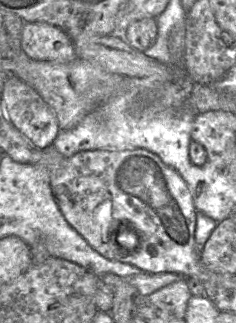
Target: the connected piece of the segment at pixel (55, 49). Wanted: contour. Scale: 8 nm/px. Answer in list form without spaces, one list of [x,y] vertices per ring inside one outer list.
[[[24,22],[20,41],[23,52],[34,60],[67,63],[76,58],[70,37],[48,23]]]

